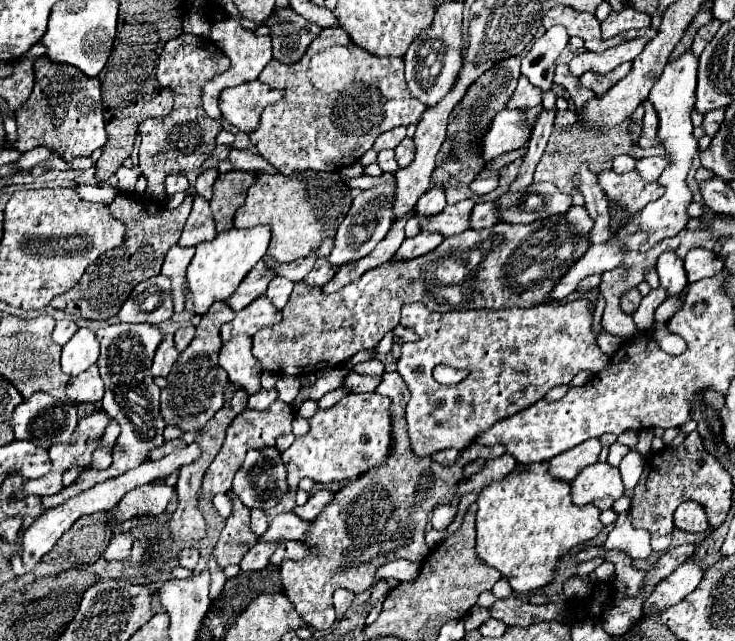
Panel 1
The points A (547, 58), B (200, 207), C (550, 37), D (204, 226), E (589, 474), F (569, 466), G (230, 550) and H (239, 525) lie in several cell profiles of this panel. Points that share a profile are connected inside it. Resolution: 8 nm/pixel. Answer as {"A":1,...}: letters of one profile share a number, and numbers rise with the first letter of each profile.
{"A":1,"B":2,"C":1,"D":2,"E":3,"F":4,"G":5,"H":5}

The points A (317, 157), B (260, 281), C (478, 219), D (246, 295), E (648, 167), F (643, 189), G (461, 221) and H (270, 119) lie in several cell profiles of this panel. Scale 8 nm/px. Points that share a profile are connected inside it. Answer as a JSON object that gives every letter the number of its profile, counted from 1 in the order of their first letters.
{"A":1,"B":2,"C":3,"D":2,"E":4,"F":5,"G":6,"H":1}

